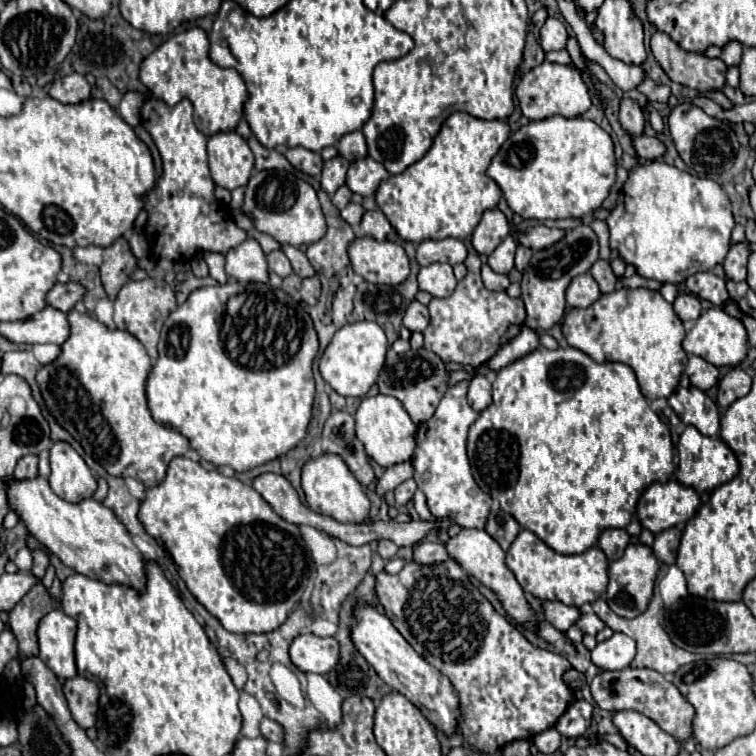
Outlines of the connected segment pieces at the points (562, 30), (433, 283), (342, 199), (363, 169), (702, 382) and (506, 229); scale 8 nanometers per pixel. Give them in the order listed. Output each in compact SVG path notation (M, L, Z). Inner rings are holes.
M548 18L540 30L540 44L542 44L544 52L562 50L562 48L566 48L566 42L568 42L566 26L558 18Z
M436 262L436 264L420 268L418 286L420 286L420 290L424 290L436 298L450 296L456 288L456 278L452 274L452 266Z
M342 186L342 188L332 196L332 204L342 210L342 208L350 202L350 196L352 196L352 192L350 192L346 186Z
M366 156L366 158L350 164L348 176L346 176L346 186L360 196L374 196L380 182L386 180L388 176L390 176L388 170L380 162Z
M690 356L684 368L684 374L690 378L690 384L700 388L700 390L708 390L718 382L718 368L710 362L706 362L700 356Z
M486 210L472 234L472 246L478 254L490 254L510 234L510 224L500 210Z

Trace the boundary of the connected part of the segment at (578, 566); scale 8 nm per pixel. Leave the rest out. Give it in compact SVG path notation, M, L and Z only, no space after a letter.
M522 528L518 538L510 544L510 550L506 552L506 566L512 570L524 592L530 592L540 600L560 600L570 606L594 602L608 584L608 560L598 546L588 548L582 554L564 556L548 548L534 532L526 528Z

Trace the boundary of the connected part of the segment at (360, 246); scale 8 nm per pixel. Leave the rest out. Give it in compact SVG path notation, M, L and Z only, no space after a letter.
M360 236L348 246L352 270L372 284L396 286L410 274L410 262L404 248L396 242L378 242L370 236Z

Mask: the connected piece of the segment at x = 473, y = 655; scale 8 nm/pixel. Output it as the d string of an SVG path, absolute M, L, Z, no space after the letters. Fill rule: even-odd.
M454 560L432 566L406 562L396 576L380 572L376 576L376 594L396 630L428 664L450 678L460 700L458 732L482 754L496 754L502 746L514 740L530 740L552 728L574 702L574 688L564 680L564 672L568 672L572 664L564 656L530 644L526 636L506 620L506 616L494 610L490 600L484 598Z

